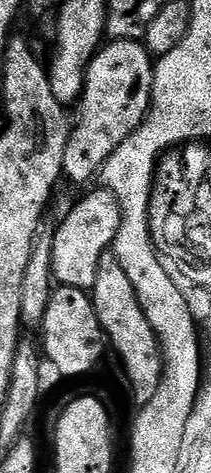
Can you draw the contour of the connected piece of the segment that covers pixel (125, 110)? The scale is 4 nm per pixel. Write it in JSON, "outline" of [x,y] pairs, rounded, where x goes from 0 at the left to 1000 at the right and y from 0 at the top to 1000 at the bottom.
{"outline":[[[545,85],[502,91],[493,99],[464,108],[445,118],[417,144],[403,146],[403,190],[384,197],[384,209],[365,214],[355,222],[355,235],[365,235],[365,247],[341,247],[336,268],[322,273],[308,290],[308,323],[299,326],[299,372],[313,383],[332,381],[346,389],[403,389],[417,381],[455,383],[464,378],[479,355],[507,342],[507,334],[526,334],[526,326],[550,317],[597,292],[668,264],[668,256],[692,245],[711,243],[706,214],[725,209],[725,146],[735,142],[730,121],[706,116],[701,101],[682,91],[640,85]]]}

